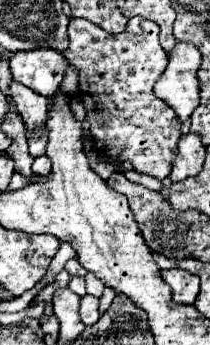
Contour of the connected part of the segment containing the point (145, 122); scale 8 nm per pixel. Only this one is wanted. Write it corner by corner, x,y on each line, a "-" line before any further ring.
132,17
126,31
112,35
86,19
70,19
70,45
62,51
72,67
80,71
78,95
86,107
94,149
100,159
130,161
136,171
166,179
178,151
182,121
170,105
154,95
154,83
168,63
158,43
158,27
142,17

